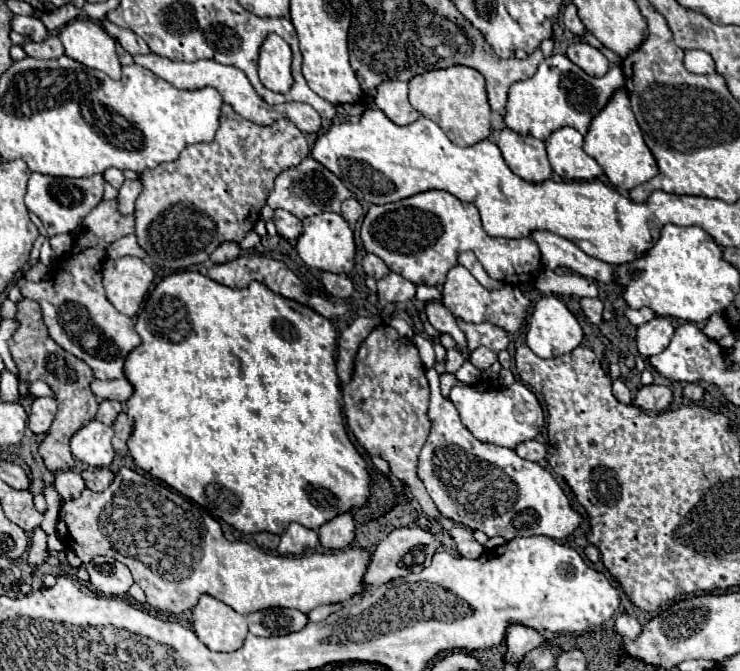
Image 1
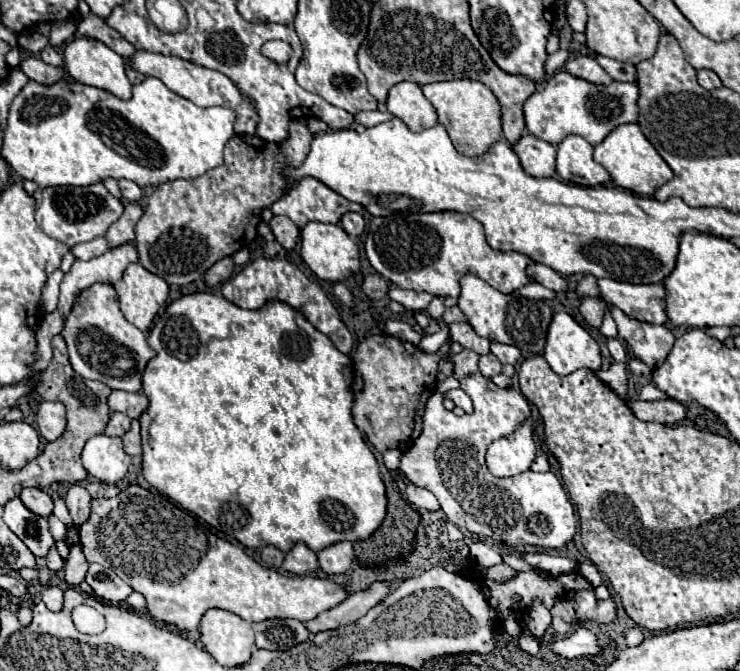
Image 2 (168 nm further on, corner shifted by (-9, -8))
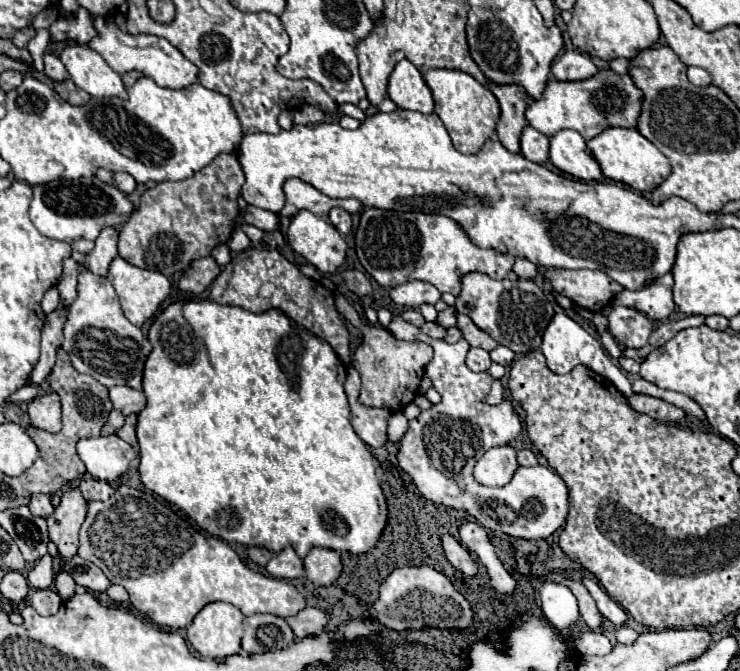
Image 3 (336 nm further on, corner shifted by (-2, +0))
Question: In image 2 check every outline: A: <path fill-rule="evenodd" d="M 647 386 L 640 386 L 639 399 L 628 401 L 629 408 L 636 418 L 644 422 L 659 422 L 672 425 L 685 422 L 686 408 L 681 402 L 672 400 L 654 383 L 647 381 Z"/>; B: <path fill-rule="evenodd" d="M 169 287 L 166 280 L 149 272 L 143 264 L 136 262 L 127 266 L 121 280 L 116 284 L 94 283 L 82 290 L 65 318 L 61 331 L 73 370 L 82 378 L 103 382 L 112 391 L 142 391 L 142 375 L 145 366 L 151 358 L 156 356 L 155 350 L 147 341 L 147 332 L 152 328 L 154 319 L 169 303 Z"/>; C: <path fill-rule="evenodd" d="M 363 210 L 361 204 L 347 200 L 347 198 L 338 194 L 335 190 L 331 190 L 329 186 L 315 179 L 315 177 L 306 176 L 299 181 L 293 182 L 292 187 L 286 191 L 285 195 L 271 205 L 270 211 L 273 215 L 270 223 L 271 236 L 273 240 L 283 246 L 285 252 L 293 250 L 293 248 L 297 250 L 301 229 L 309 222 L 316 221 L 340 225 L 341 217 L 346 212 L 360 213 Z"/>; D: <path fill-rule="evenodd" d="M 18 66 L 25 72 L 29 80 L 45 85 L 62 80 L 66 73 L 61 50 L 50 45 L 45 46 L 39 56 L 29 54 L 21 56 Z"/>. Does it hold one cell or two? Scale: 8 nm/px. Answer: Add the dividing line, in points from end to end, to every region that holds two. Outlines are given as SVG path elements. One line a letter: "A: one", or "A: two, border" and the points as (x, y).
A: two, border (667, 398), (654, 400), (639, 399)
B: two, border (114, 285), (118, 308), (122, 315), (146, 333)
C: two, border (273, 215), (286, 215), (300, 229)
D: two, border (39, 55), (52, 65), (63, 65)

